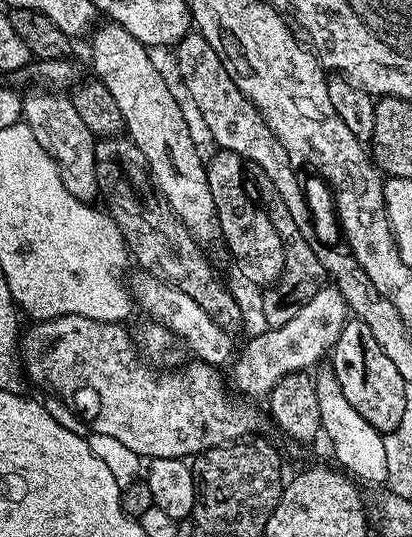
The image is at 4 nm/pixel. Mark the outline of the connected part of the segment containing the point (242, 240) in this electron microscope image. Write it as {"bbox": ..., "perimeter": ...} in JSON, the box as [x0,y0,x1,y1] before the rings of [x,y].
{"bbox":[206,148,284,286],"perimeter":[[[225,148],[213,153],[212,157],[207,157],[206,167],[210,194],[214,194],[214,210],[220,223],[222,244],[228,247],[229,254],[236,259],[236,268],[249,285],[263,286],[267,280],[274,282],[284,269],[282,238],[274,230],[274,222],[270,222],[263,207],[250,195],[246,187],[246,164],[241,156]]]}

